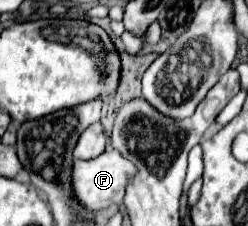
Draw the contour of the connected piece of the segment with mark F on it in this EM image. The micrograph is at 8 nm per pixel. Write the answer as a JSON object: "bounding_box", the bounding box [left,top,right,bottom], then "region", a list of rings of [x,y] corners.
{"bounding_box":[72,146,138,210],"region":[[[108,146],[100,156],[92,160],[74,160],[74,172],[72,172],[72,186],[76,198],[88,208],[88,210],[104,210],[112,204],[122,204],[126,194],[126,184],[138,174],[138,168],[130,164],[118,150]]]}

